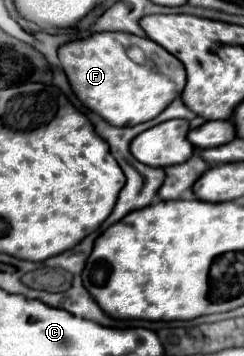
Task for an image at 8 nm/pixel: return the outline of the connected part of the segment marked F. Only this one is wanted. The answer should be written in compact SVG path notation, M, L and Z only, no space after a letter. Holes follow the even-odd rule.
M122 31L94 33L86 39L70 41L58 49L62 69L76 97L112 125L136 125L160 115L186 85L184 65L150 37L138 37ZM128 47L140 47L146 55L144 65L128 57Z

